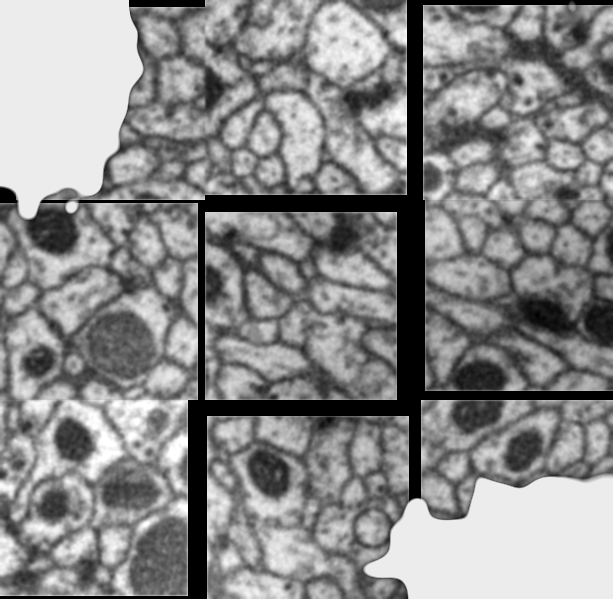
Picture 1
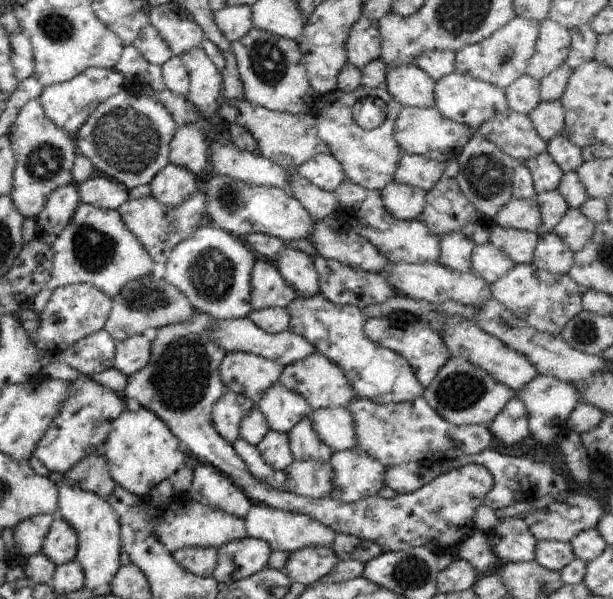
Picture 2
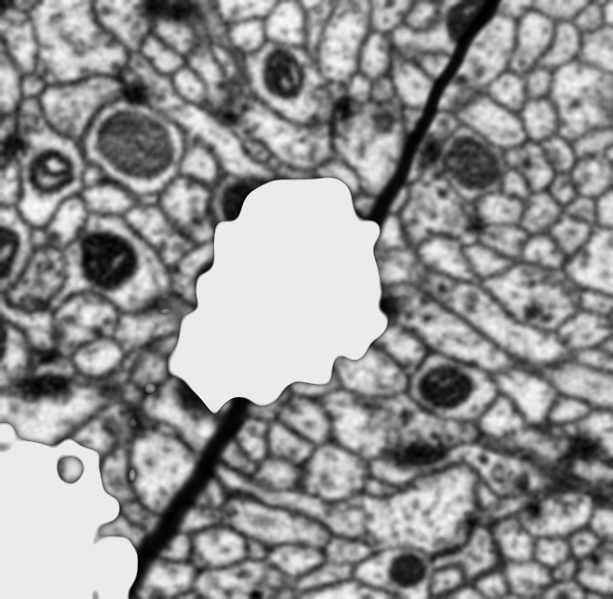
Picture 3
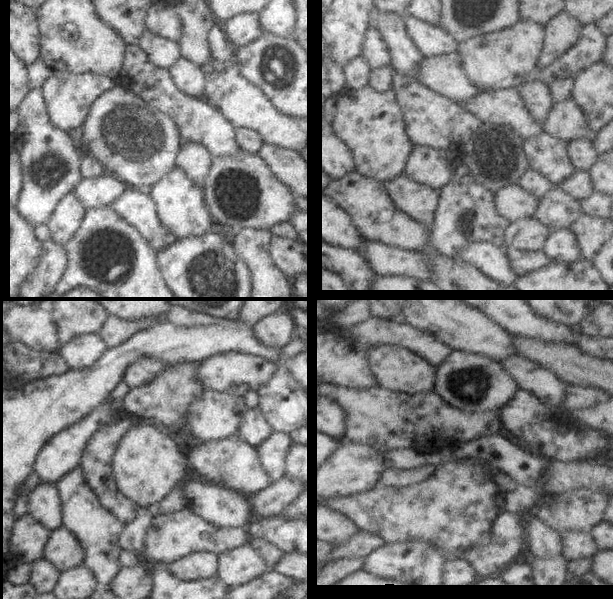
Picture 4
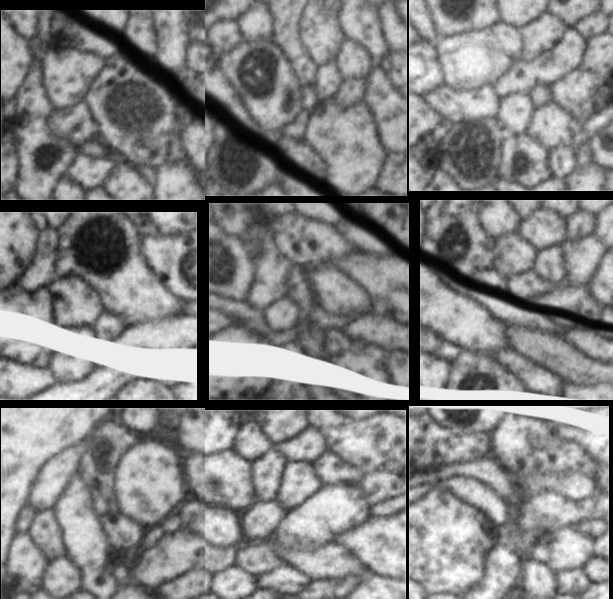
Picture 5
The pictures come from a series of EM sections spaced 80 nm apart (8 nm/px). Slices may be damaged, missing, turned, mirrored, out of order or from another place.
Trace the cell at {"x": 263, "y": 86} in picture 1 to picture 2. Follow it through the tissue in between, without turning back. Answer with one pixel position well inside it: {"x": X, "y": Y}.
{"x": 90, "y": 474}

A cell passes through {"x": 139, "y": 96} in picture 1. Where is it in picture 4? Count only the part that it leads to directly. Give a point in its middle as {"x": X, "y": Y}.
{"x": 271, "y": 502}

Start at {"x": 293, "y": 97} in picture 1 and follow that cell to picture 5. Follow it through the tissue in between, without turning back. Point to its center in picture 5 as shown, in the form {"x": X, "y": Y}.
{"x": 84, "y": 542}

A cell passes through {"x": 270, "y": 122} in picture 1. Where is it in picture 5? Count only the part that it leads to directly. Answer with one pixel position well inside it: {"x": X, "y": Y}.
{"x": 61, "y": 580}

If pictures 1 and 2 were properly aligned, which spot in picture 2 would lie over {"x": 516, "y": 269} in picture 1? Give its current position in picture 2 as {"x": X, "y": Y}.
{"x": 500, "y": 277}

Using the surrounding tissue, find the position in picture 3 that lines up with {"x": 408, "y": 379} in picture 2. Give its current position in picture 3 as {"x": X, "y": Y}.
{"x": 392, "y": 369}

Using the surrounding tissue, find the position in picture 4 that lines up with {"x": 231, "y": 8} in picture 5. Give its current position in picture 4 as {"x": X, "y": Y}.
{"x": 250, "y": 10}

